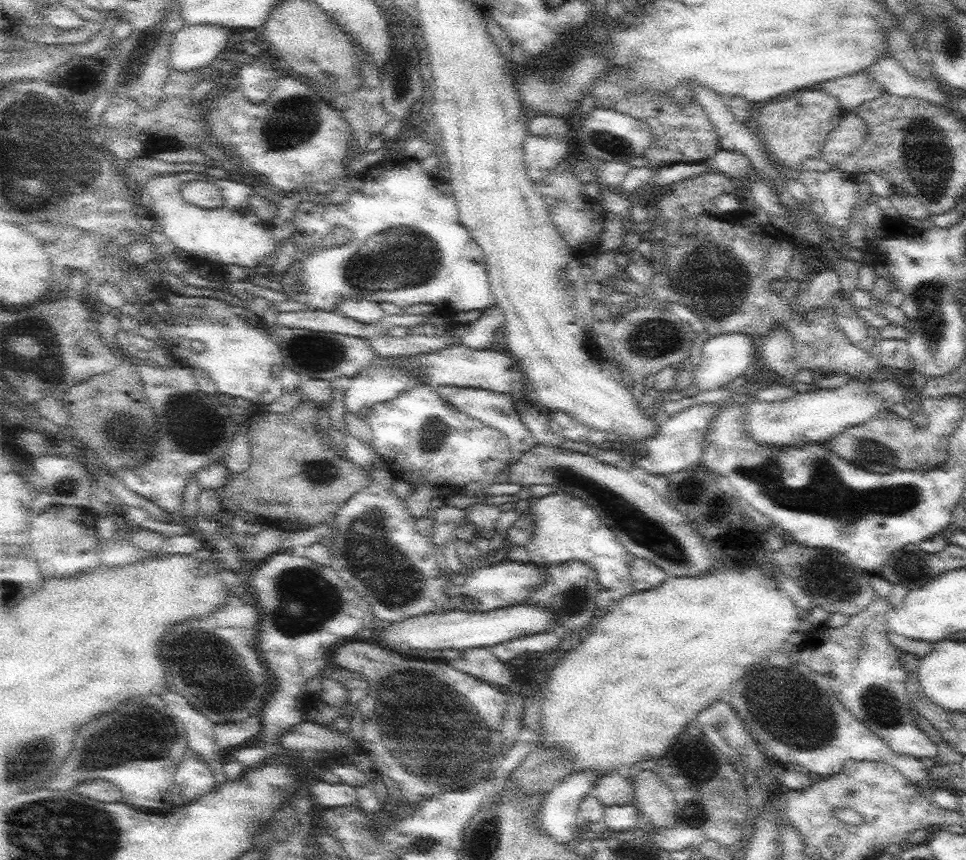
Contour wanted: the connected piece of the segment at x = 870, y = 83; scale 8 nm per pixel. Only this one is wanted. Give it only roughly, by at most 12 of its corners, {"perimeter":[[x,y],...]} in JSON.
{"perimeter":[[865,71],[824,82],[847,112],[886,92]]}

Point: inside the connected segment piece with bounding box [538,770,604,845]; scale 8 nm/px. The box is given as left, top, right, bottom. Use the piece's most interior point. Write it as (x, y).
(557, 816)

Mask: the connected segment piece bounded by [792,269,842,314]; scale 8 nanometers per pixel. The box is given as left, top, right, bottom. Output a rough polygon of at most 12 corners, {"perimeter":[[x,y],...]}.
{"perimeter":[[834,269],[823,270],[809,279],[808,290],[792,301],[798,314],[806,314],[842,292]]}

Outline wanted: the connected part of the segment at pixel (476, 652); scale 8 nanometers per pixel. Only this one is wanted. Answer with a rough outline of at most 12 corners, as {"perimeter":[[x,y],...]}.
{"perimeter":[[492,647],[464,651],[464,672],[505,689],[512,670]]}

